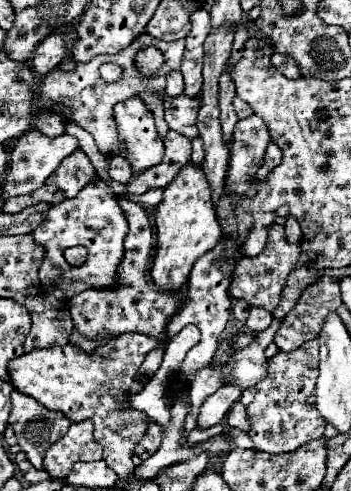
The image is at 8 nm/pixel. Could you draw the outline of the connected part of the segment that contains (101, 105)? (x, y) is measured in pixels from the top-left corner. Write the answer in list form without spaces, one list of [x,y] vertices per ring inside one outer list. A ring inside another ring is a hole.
[[[141,35],[139,39],[135,39],[127,49],[115,53],[115,55],[99,55],[89,63],[77,63],[75,71],[51,71],[45,81],[43,81],[43,91],[41,91],[41,103],[45,107],[49,107],[51,111],[55,111],[57,115],[61,115],[65,121],[77,123],[79,127],[83,127],[85,131],[89,131],[95,137],[95,143],[99,147],[99,151],[103,155],[119,155],[119,139],[117,139],[117,125],[113,121],[113,105],[119,101],[127,101],[131,97],[143,97],[143,101],[147,103],[155,103],[155,123],[157,123],[157,133],[161,137],[167,135],[169,127],[163,119],[163,99],[159,95],[153,95],[153,91],[157,89],[165,89],[165,77],[169,71],[179,69],[181,65],[181,57],[185,51],[185,39],[179,41],[161,41],[155,39],[151,35]],[[143,45],[155,45],[165,57],[167,61],[163,63],[163,69],[159,73],[155,73],[155,77],[143,77],[143,73],[139,73],[139,69],[135,69],[135,53],[139,53],[139,49],[143,49]],[[103,63],[117,63],[123,69],[123,75],[119,81],[115,83],[107,83],[105,79],[101,79],[99,75],[99,67]]]

